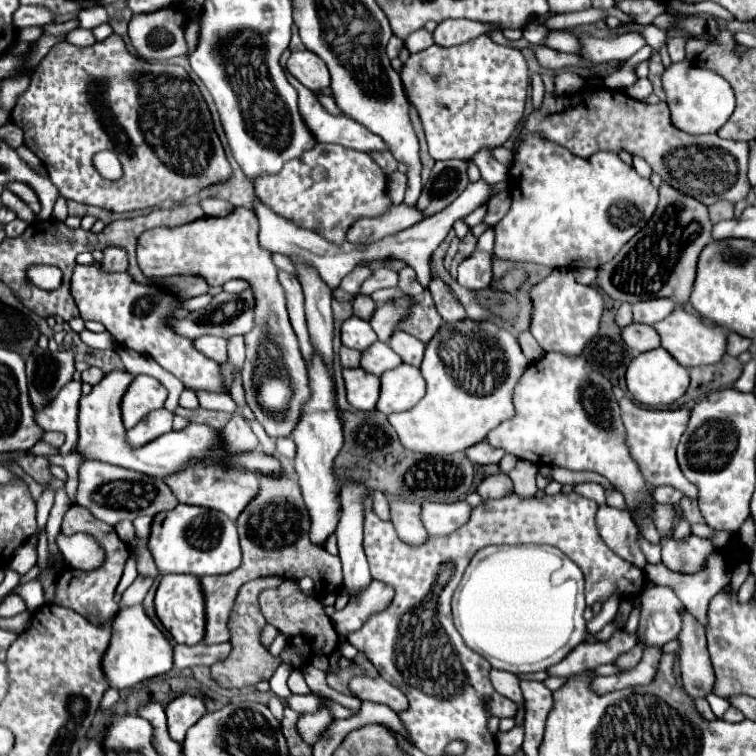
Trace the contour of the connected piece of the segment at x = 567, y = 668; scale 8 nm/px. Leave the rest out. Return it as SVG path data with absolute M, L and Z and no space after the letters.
M616 631L608 641L592 641L592 643L580 643L576 651L570 651L560 663L552 665L548 675L554 677L570 677L572 673L580 673L586 669L596 669L604 663L612 663L612 659L618 659L620 653L630 651L636 645L636 633L626 635L622 631Z

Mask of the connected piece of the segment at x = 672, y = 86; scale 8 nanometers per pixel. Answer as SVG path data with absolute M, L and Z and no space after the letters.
M690 61L672 63L662 75L666 103L670 107L672 125L690 135L708 135L716 133L734 111L734 93L732 87L712 71L694 67Z

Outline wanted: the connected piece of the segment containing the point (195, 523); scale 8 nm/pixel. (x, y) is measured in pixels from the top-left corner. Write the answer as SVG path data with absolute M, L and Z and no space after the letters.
M176 505L174 509L156 515L152 521L148 549L162 575L166 573L190 573L194 577L224 575L236 569L242 559L234 521L216 509L196 505Z

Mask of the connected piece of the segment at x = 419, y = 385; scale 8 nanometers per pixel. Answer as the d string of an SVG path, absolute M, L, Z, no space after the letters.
M400 363L396 369L386 371L380 377L380 383L380 399L376 409L384 415L412 409L426 393L426 383L420 371L406 363Z

